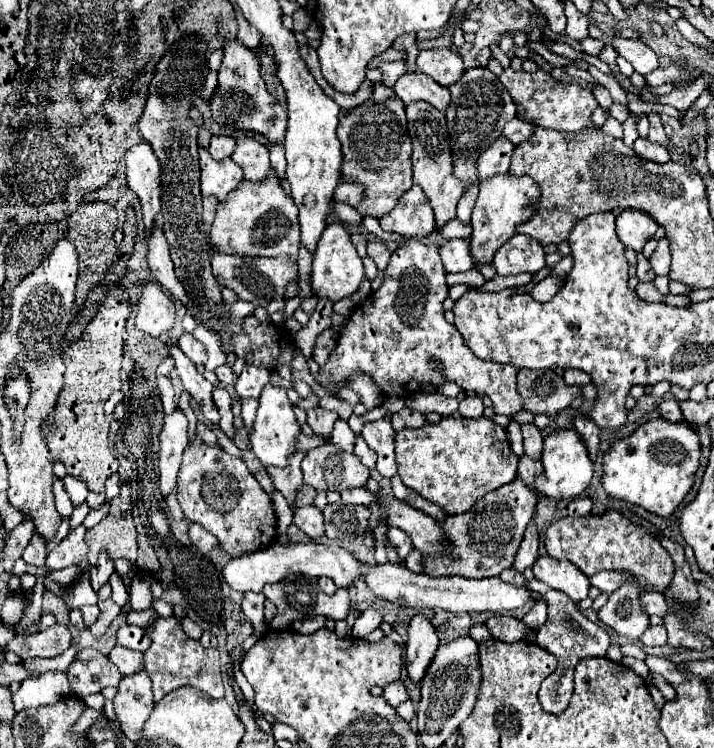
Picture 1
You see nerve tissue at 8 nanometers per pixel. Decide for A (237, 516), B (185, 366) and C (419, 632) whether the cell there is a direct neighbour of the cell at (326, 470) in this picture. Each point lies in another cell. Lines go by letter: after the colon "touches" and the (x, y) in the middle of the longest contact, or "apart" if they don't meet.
A: apart
B: apart
C: apart

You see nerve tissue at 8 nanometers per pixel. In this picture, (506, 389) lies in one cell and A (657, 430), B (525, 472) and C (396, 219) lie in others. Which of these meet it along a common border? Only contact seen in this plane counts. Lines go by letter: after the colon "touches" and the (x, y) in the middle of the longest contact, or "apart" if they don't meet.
A: apart
B: apart
C: touches (414, 237)

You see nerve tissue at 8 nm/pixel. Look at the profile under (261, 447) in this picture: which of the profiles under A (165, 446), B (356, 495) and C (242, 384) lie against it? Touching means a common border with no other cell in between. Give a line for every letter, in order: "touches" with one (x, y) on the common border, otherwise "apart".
A: apart
B: apart
C: touches (262, 389)

